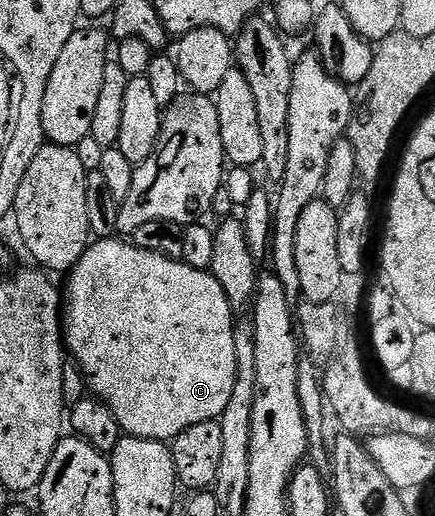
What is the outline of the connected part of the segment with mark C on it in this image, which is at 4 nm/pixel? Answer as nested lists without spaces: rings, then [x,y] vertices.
[[[99,238],[88,244],[85,254],[81,254],[81,258],[72,266],[66,277],[67,292],[65,288],[65,299],[61,304],[63,342],[70,359],[75,361],[83,372],[86,387],[107,404],[109,410],[113,410],[113,418],[117,418],[126,435],[170,442],[185,430],[189,430],[189,426],[197,426],[197,422],[218,420],[223,415],[225,406],[229,406],[229,397],[233,395],[233,386],[237,382],[237,320],[229,306],[229,298],[225,298],[225,290],[221,290],[221,282],[217,282],[217,278],[213,278],[210,271],[202,272],[182,260],[153,254],[153,250],[141,250],[134,242],[127,241],[126,244],[119,239],[123,238]]]

